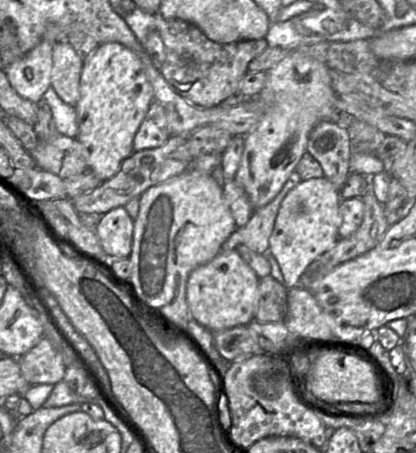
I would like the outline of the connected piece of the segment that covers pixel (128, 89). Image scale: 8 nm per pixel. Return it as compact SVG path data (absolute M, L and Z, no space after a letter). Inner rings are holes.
M109 42L99 44L84 61L79 91L76 139L83 146L89 170L106 181L134 152L133 139L154 100L153 87L138 56L120 43Z

